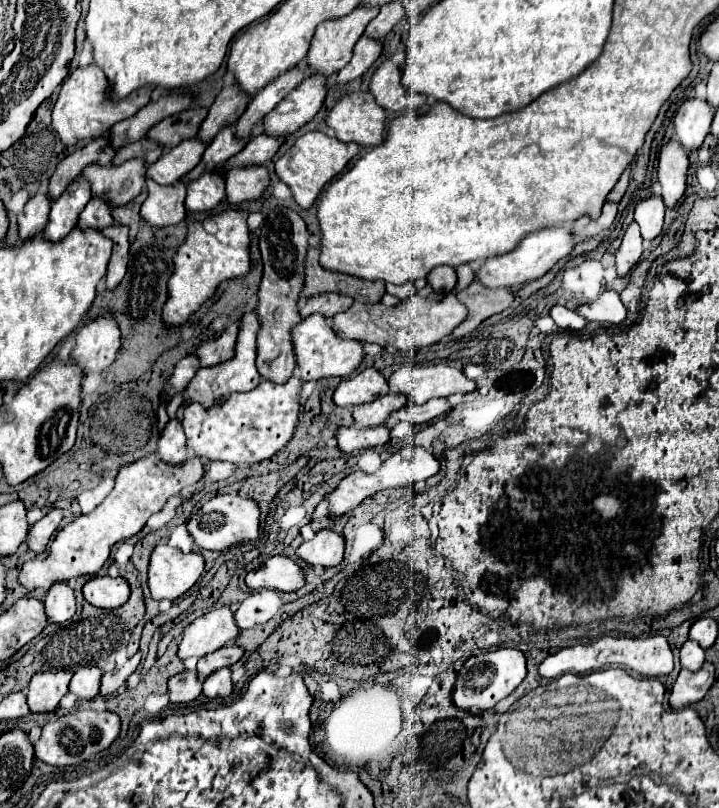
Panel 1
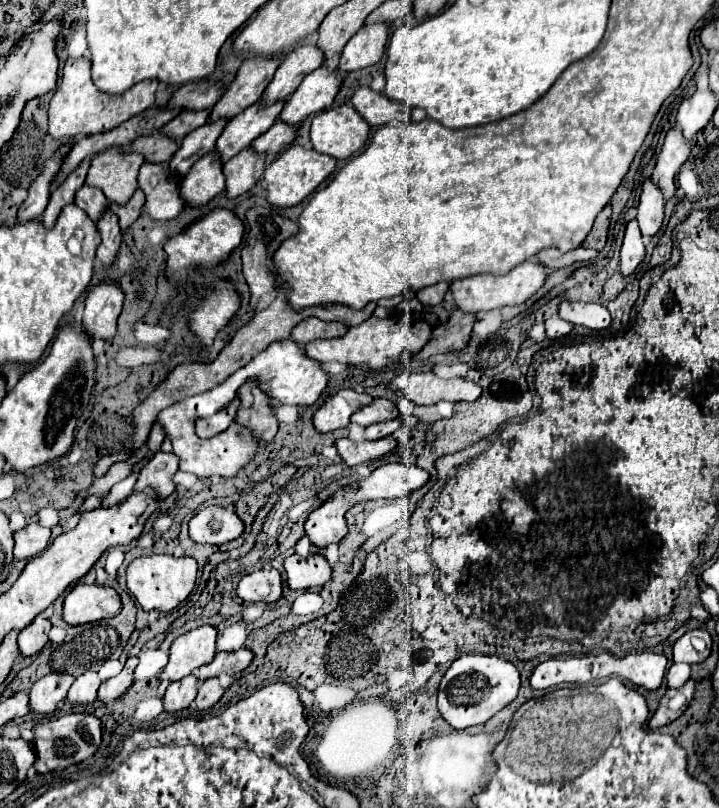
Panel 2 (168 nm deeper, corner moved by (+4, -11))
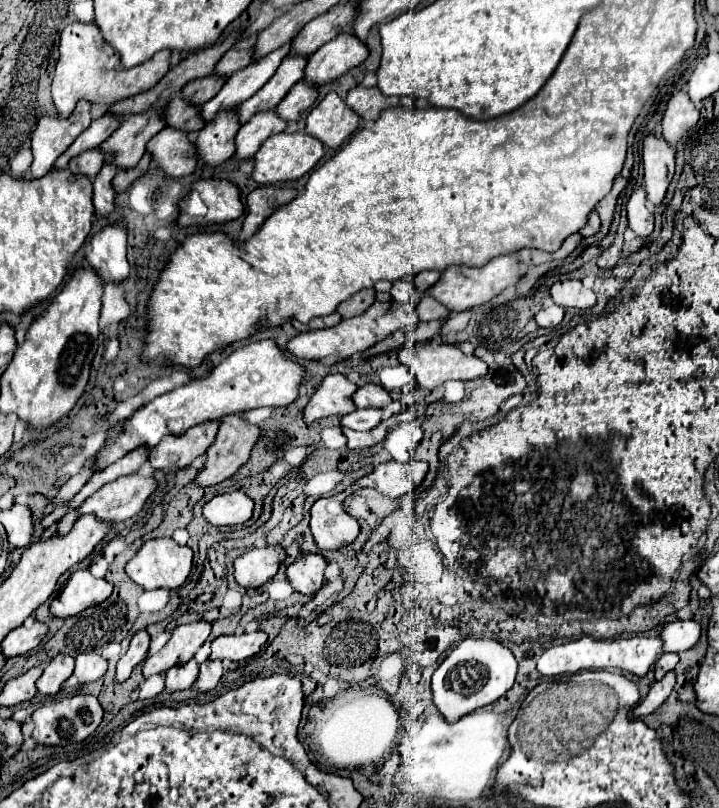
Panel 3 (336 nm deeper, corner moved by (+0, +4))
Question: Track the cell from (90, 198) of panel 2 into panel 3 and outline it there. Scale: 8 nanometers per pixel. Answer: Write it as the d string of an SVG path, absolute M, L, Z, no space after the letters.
M95 149L95 151L81 153L79 157L71 159L69 169L71 169L71 173L75 173L75 175L85 175L85 177L89 177L89 179L95 179L97 173L101 171L103 163L105 163L105 157L101 157L101 153L97 153L97 149Z

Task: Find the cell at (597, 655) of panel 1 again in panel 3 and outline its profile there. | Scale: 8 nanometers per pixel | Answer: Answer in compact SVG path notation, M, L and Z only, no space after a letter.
M589 635L581 637L581 639L571 639L565 643L557 643L551 645L549 649L543 651L543 655L539 657L537 663L537 671L545 677L555 677L555 675L563 675L563 673L577 673L583 669L625 669L629 673L635 675L647 675L647 671L655 665L655 661L659 659L663 651L663 641L661 637L631 637L631 639L617 639L617 641L599 641L593 639Z

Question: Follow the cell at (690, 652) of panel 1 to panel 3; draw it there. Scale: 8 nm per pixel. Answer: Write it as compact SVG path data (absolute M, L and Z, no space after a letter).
M663 653L659 659L657 659L657 669L661 669L663 673L669 673L675 669L675 665L679 663L679 655L677 653Z

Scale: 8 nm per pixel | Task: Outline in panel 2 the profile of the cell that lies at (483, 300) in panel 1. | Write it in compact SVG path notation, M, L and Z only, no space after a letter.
M455 310L447 324L433 328L431 340L425 344L425 348L419 354L415 354L415 358L427 360L429 356L441 354L445 350L453 350L453 352L463 350L469 342L473 324L475 324L475 316L469 316L461 310Z

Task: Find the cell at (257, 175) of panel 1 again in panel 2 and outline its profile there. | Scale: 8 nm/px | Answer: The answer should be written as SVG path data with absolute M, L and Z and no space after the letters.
M243 148L237 156L227 160L223 164L223 172L227 178L227 190L225 194L229 198L237 198L239 194L251 190L255 182L261 178L265 166L267 166L267 156L253 152L253 148Z

